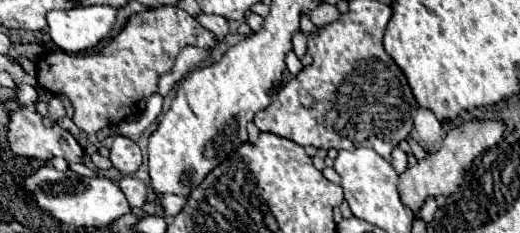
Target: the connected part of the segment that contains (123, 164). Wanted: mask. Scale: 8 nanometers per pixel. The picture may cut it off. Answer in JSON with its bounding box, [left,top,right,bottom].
[110,135,142,175]

